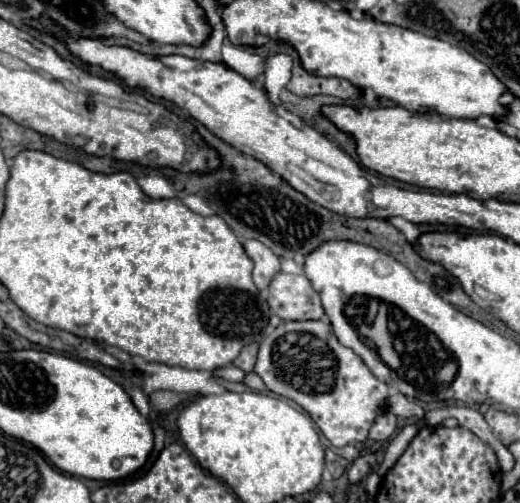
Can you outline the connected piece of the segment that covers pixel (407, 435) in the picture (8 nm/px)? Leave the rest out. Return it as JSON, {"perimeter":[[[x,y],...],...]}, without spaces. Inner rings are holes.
{"perimeter":[[[421,423],[405,425],[403,431],[389,443],[389,447],[387,447],[387,451],[385,451],[385,457],[383,457],[383,463],[379,465],[379,475],[381,475],[381,477],[391,469],[391,463],[395,463],[395,459],[399,459],[399,455],[403,455],[403,451],[407,449],[407,445],[411,443],[411,439],[417,435],[417,431],[419,431],[421,427],[423,427]]]}

